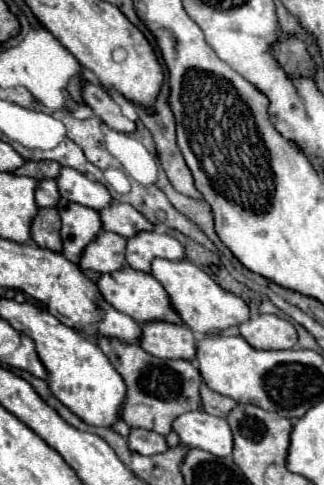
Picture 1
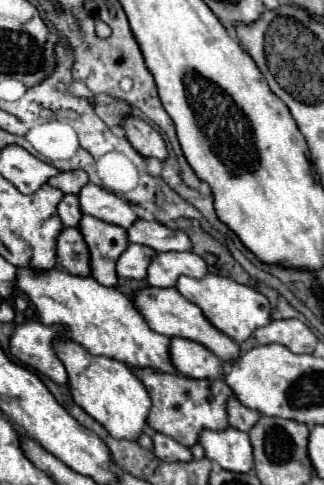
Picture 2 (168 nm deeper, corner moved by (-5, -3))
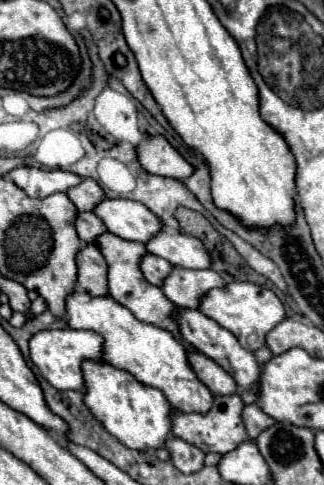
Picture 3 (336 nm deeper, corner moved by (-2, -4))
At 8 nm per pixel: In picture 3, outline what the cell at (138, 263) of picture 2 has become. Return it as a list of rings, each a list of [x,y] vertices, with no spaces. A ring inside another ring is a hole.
[[[146,254],[144,260],[142,260],[142,272],[146,276],[146,280],[154,286],[162,286],[164,280],[170,276],[172,272],[172,264],[160,256],[154,256],[154,254]]]

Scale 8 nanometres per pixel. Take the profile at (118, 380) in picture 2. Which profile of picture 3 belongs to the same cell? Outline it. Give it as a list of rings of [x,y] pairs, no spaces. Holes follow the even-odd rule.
[[[84,362],[84,382],[86,382],[86,396],[84,402],[90,412],[104,424],[104,428],[118,438],[124,446],[134,450],[158,450],[164,448],[166,440],[172,436],[172,404],[158,388],[148,388],[140,384],[132,374],[114,368],[110,364],[96,364]]]

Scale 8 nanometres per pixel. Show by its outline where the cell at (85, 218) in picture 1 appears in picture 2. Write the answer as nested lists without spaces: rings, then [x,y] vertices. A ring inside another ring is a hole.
[[[81,215],[79,231],[89,249],[91,277],[101,285],[113,287],[117,283],[115,259],[127,247],[127,231],[119,225],[95,219],[93,215]]]

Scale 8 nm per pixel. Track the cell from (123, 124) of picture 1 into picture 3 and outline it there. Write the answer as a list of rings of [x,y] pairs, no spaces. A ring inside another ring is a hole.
[[[148,136],[138,146],[138,160],[150,174],[174,180],[186,180],[196,170],[164,136]]]

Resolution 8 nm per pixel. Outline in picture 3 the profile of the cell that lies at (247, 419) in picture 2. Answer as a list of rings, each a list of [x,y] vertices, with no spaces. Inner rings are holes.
[[[258,404],[244,406],[244,426],[246,426],[248,436],[252,436],[254,440],[260,436],[260,432],[264,432],[270,426],[274,426],[274,422],[276,420],[270,418],[268,414],[264,414]]]

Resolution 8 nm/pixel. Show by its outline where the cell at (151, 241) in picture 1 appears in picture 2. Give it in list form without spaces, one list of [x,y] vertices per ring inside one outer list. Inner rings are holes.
[[[165,251],[155,253],[147,267],[147,281],[151,287],[173,287],[179,275],[203,277],[207,273],[205,261],[193,251]]]

